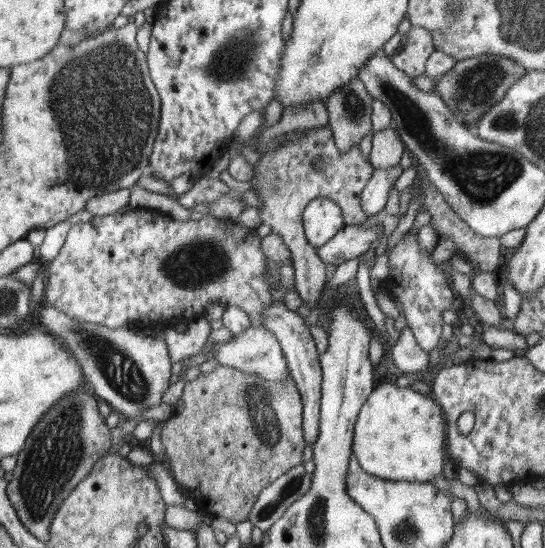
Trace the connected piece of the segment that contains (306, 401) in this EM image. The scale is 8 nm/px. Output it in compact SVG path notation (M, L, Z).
M283 301L271 302L262 310L263 326L275 335L282 346L283 354L291 377L295 379L303 401L303 430L307 442L315 442L319 436L320 398L322 395L322 368L315 341L309 327L296 311L290 311Z

